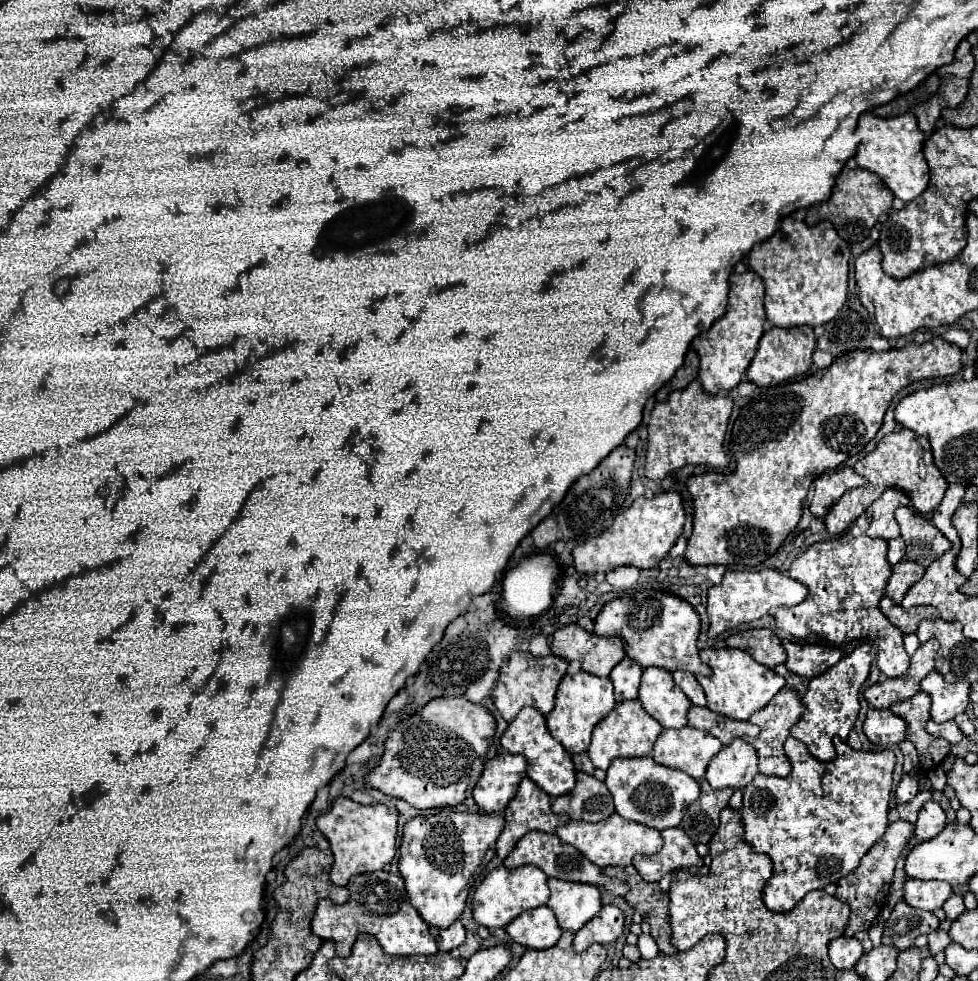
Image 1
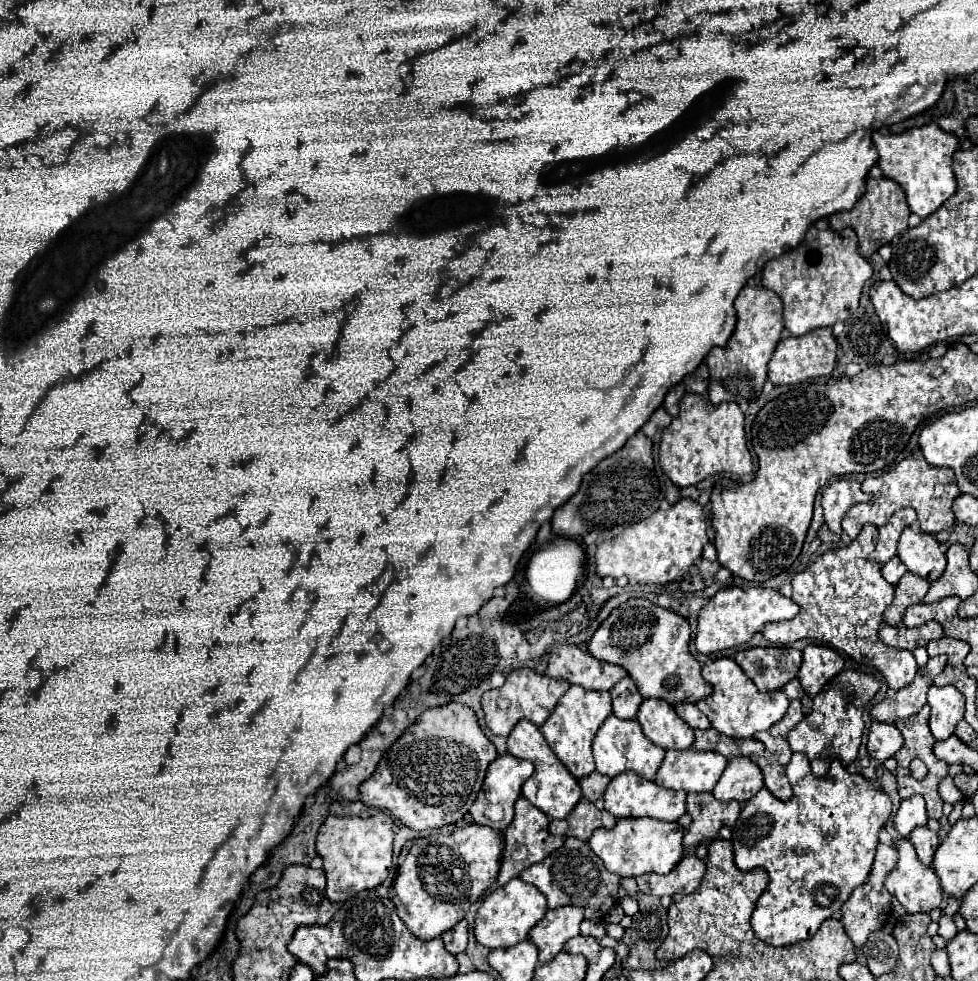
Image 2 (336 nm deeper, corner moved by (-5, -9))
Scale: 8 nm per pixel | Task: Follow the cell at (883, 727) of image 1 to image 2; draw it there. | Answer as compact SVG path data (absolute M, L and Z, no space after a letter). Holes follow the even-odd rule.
M877 720L871 724L869 742L867 742L867 750L871 758L885 762L899 750L901 744L903 744L903 738L901 738L901 732L895 728L895 724L885 724Z

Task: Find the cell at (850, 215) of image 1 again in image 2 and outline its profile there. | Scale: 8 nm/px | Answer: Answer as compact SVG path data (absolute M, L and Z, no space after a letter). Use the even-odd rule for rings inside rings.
M883 176L883 178L867 178L867 192L855 204L855 208L835 213L833 218L829 218L829 222L831 222L831 229L835 231L841 231L845 227L853 228L859 238L859 254L863 254L863 258L869 258L877 250L877 244L871 242L871 234L873 234L872 240L876 242L881 241L885 234L885 240L890 243L893 236L896 237L899 232L907 230L909 214L911 214L911 210L905 200L903 188L895 180Z

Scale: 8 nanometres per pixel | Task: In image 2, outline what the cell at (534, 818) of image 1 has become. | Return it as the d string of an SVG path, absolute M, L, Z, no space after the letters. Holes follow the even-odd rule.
M519 796L519 800L515 802L515 818L509 824L509 828L505 830L505 850L503 850L503 864L499 870L499 886L505 886L509 880L517 878L521 870L529 868L531 864L541 862L543 858L547 858L553 850L557 850L559 846L563 846L565 838L563 836L553 836L549 832L549 820L547 816L537 810L535 806L531 806L531 802L527 802L527 798Z

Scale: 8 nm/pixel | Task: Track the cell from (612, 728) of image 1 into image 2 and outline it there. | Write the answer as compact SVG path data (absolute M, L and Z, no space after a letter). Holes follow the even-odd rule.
M611 714L593 738L593 758L595 758L597 772L601 772L609 778L615 778L621 772L631 770L647 780L653 780L657 768L661 766L663 756L665 756L665 750L661 750L659 746L655 746L655 744L647 742L647 738L643 738L643 732L641 732L641 726L637 720L619 720L617 716Z

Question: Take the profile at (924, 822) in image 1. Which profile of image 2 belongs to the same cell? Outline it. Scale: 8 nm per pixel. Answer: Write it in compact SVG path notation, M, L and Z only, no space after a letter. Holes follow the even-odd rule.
M923 826L923 828L915 828L915 830L909 834L909 840L913 842L919 860L921 860L925 866L929 866L929 864L933 862L935 850L937 850L937 846L939 846L937 834L935 834L933 830L929 830L927 826Z

